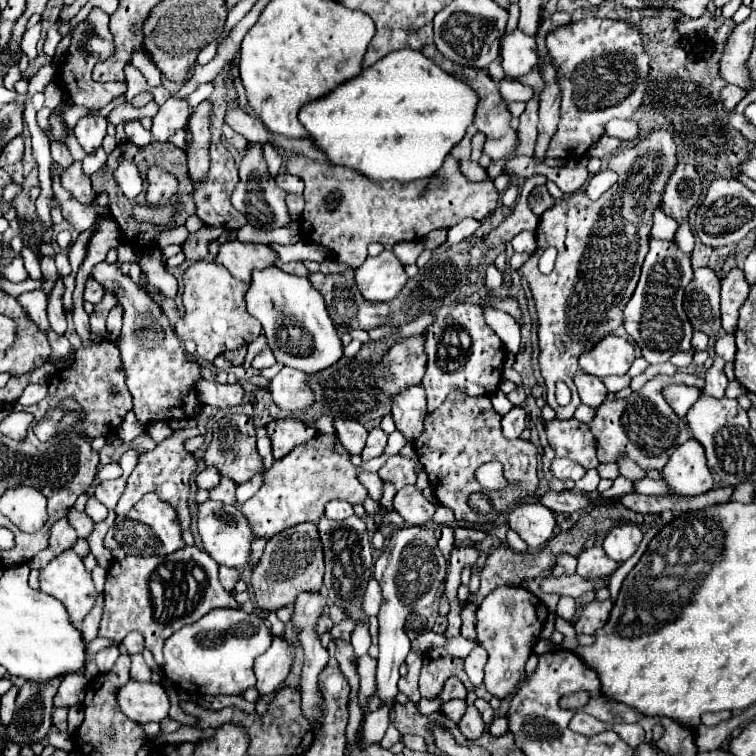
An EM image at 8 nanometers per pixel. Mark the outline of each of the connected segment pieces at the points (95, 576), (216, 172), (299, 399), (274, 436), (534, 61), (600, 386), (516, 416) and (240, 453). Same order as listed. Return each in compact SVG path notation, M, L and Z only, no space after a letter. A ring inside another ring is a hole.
M96 565L96 567L92 570L92 579L99 594L102 594L104 591L106 576L107 570L104 569L104 567L100 567L100 565Z
M210 145L210 173L208 181L202 189L194 191L196 201L196 215L210 227L224 227L224 229L240 229L246 225L246 217L236 211L230 203L230 195L238 183L238 167L234 163L234 157L224 145Z
M284 367L272 381L270 381L272 399L280 409L304 409L312 405L312 393L306 385L306 375L302 371Z
M278 419L270 421L266 425L274 459L282 459L286 453L290 453L296 445L306 443L310 437L316 435L316 429L300 419Z
M514 31L512 35L502 37L502 67L504 73L512 79L520 79L528 75L538 65L538 51L536 41L522 31Z
M580 371L578 377L574 377L574 383L578 387L578 395L580 395L582 403L586 403L590 407L602 405L602 401L604 401L604 397L606 397L608 391L606 391L604 383L598 377L586 375L584 371Z
M512 407L512 411L502 417L504 437L516 439L524 429L526 429L526 411L522 407Z
M246 425L244 429L246 431L234 433L238 437L226 437L228 431L224 431L224 437L212 437L212 441L208 445L208 453L204 455L206 465L218 467L220 473L222 473L222 477L230 477L238 485L244 483L244 481L248 481L250 477L254 477L262 469L262 459L260 459L258 451L256 451L256 433L250 429L250 425Z

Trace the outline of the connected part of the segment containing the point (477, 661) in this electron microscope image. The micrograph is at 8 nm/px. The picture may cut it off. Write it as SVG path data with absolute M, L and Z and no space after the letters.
M476 645L476 647L472 649L472 653L464 659L464 671L466 671L466 675L470 677L470 681L472 681L476 687L478 687L478 685L482 683L482 679L484 679L486 659L488 659L488 655L486 655L486 651L484 651L480 645Z

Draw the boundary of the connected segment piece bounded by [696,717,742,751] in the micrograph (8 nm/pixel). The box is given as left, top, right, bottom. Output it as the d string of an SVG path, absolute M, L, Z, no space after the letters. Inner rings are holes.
M730 717L728 721L722 721L714 727L706 727L706 725L698 725L696 727L696 745L700 751L708 751L708 749L716 749L722 747L722 743L732 735L732 731L740 725L740 717Z

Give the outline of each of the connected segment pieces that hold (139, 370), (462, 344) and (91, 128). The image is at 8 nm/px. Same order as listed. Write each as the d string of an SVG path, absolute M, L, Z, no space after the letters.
M98 263L92 269L92 277L106 289L116 289L118 303L124 307L124 327L118 337L118 347L122 353L122 369L126 371L126 385L134 399L138 423L148 427L158 421L168 423L172 419L200 417L202 405L198 401L196 383L204 379L202 371L198 363L190 361L184 349L180 349L180 339L170 329L160 305L138 283L122 277L118 265Z
M486 295L482 301L484 303L452 303L430 311L434 315L434 323L428 325L428 329L424 331L428 365L426 375L422 379L422 387L428 399L428 411L438 409L446 399L446 395L456 387L466 385L466 393L480 397L480 395L492 395L500 385L506 361L506 349L496 331L492 331L486 325L484 306L489 305L493 309L509 313L519 324L522 311L518 299L512 295L506 297Z
M84 117L74 127L74 135L82 145L82 149L92 155L96 149L102 147L102 139L106 137L106 127L108 123L104 123L104 119L100 117Z

